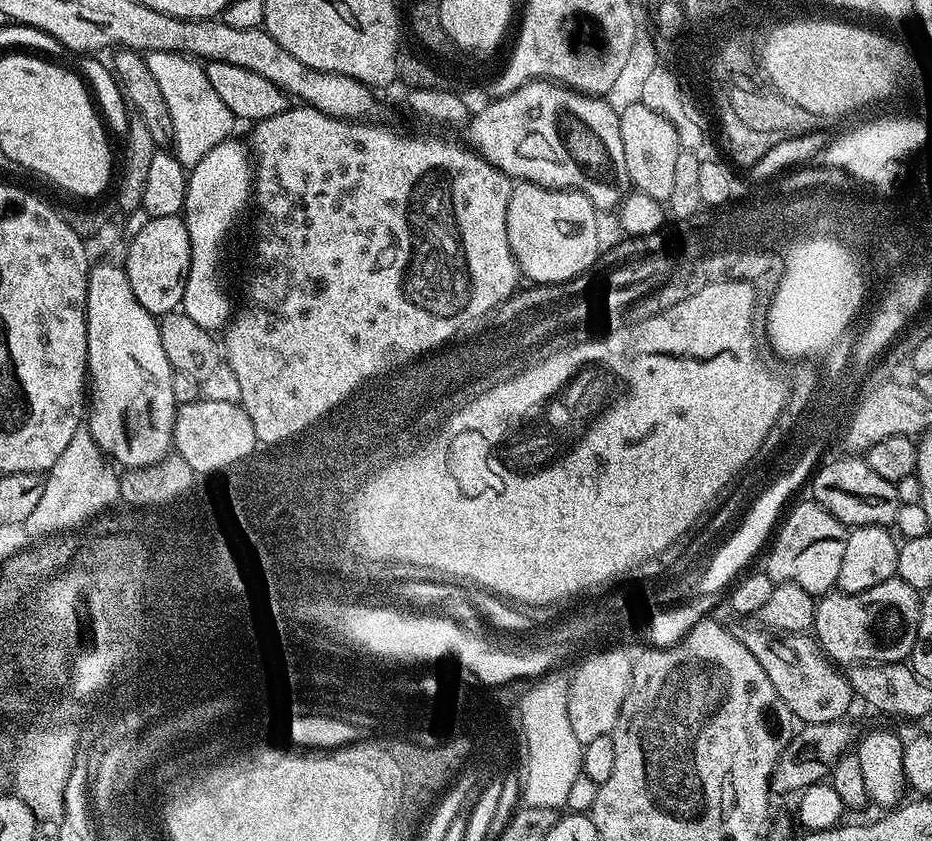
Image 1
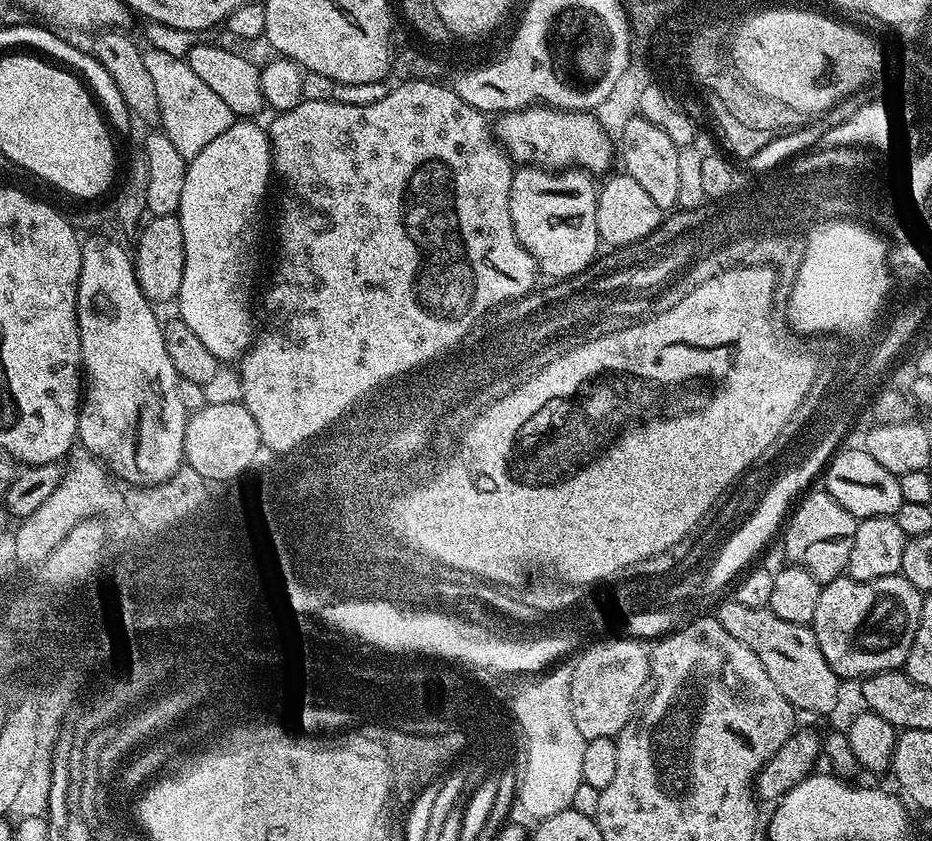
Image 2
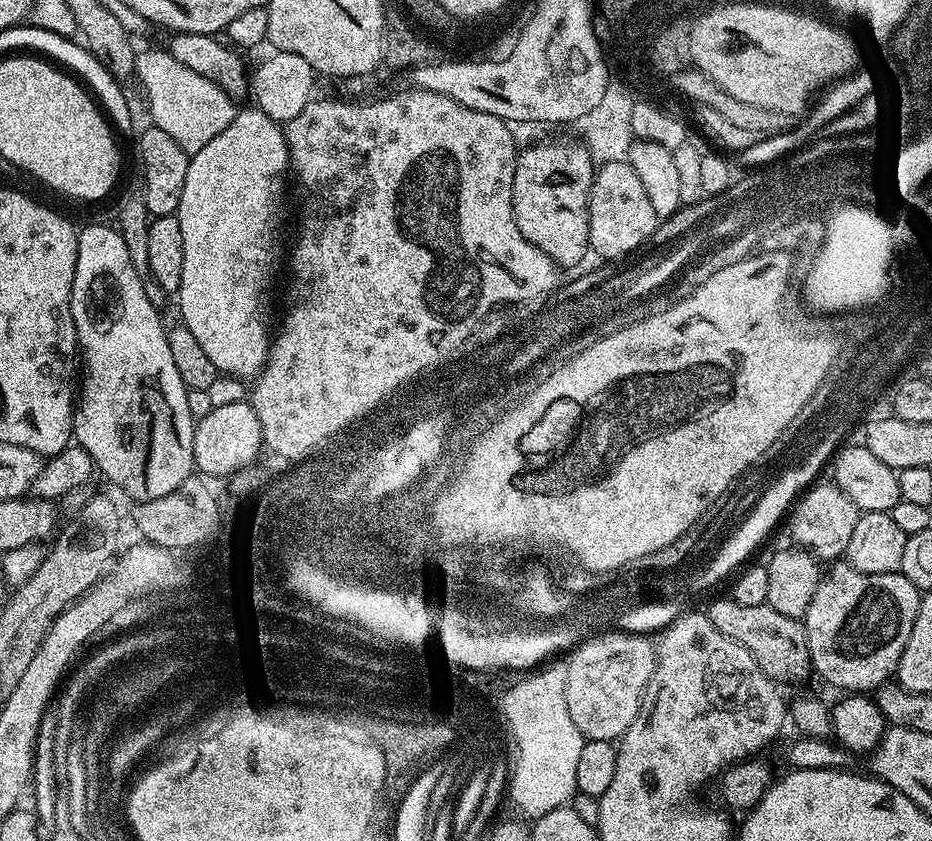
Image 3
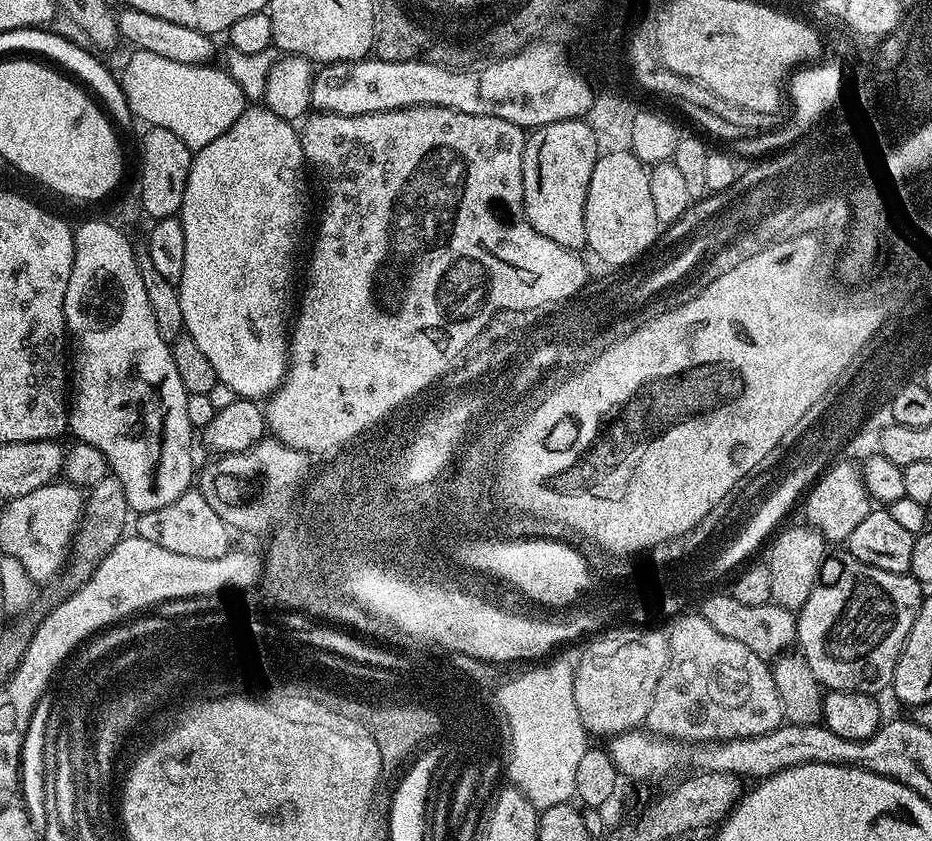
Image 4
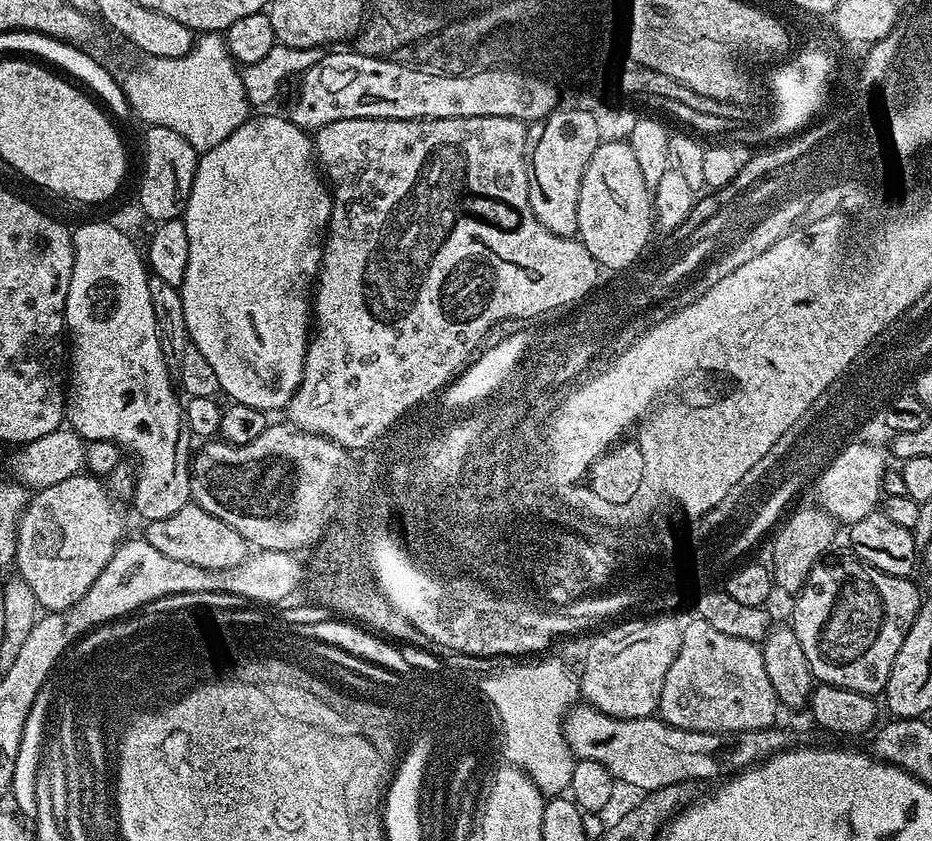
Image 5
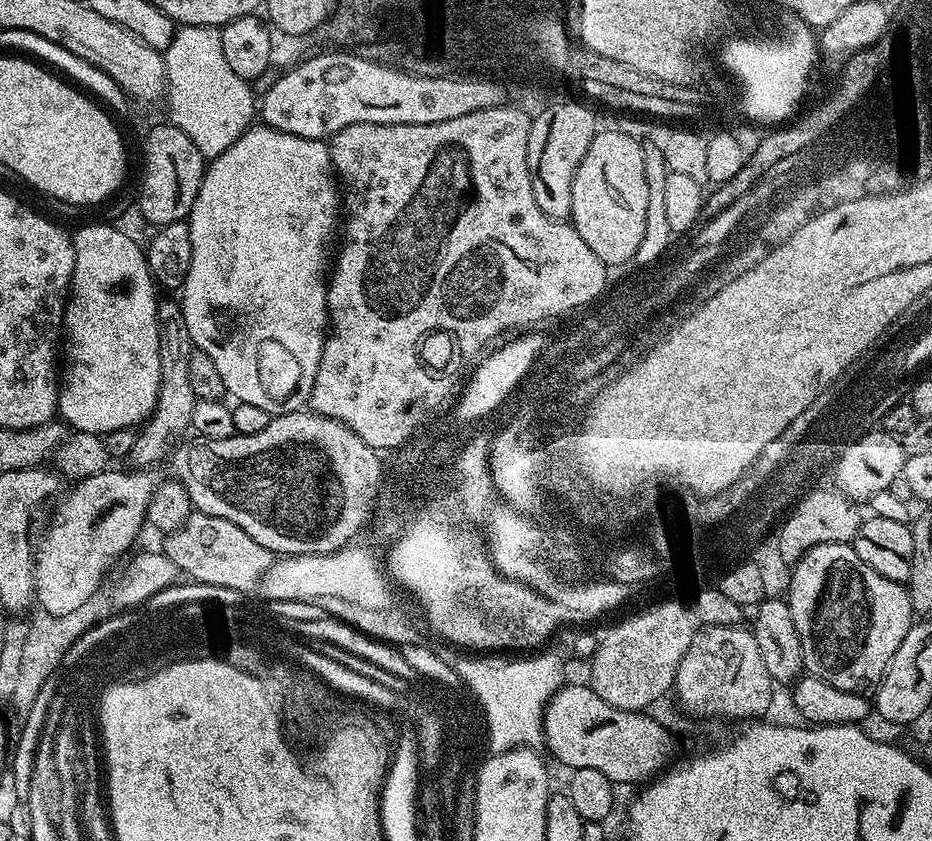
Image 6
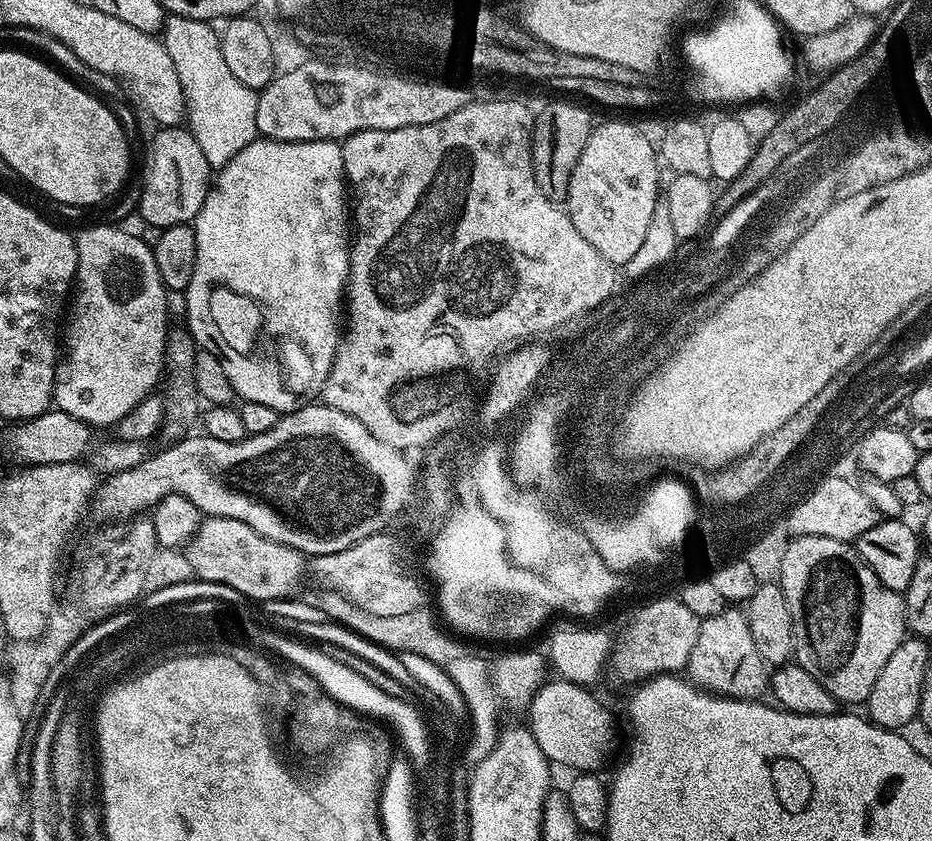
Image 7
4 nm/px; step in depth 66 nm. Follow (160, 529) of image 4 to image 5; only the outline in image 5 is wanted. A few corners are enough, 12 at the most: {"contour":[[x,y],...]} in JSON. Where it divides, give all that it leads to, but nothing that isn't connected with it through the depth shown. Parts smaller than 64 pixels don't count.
{"contour":[[182,506],[147,523],[143,539],[170,558],[238,566],[250,546],[238,530]]}

